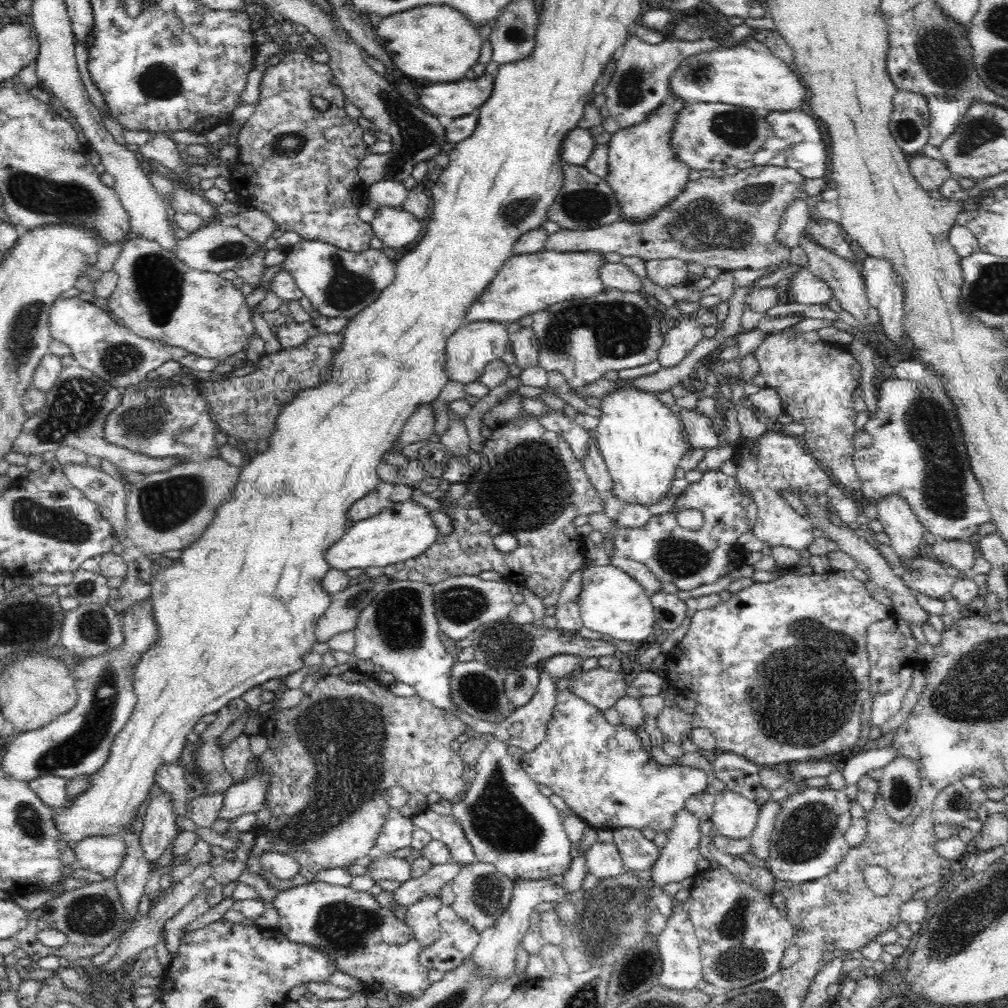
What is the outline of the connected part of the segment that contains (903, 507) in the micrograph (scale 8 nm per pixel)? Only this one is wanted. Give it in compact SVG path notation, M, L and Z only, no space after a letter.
M896 495L878 499L877 520L882 523L883 532L890 537L889 546L896 551L900 560L921 556L922 538L926 530L906 500Z

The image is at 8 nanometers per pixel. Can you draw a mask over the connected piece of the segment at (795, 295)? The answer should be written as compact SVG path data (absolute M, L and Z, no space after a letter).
M806 267L793 276L789 287L788 292L792 302L798 304L826 304L833 297L828 285Z

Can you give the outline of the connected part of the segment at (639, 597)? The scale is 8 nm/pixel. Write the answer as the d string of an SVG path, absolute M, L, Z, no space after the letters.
M611 565L584 569L578 606L583 626L587 629L637 645L647 642L657 624L653 604L644 587L632 575Z

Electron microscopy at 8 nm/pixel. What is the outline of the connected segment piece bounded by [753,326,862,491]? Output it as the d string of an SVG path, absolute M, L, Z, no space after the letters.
M794 326L785 328L779 334L769 334L753 353L759 362L766 387L778 392L785 414L792 418L793 423L798 422L804 428L802 437L807 453L827 471L835 484L861 491L862 480L858 477L853 459L854 436L859 430L854 425L858 412L854 411L852 394L856 386L860 386L862 365L843 346L828 344L822 340L816 344L806 342L803 334L794 333Z

